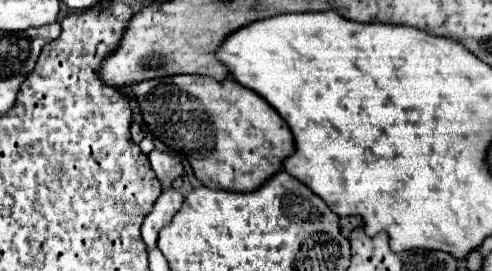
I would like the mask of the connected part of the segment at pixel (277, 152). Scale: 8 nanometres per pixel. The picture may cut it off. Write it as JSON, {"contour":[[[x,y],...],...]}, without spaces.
{"contour":[[[170,75],[164,79],[148,79],[132,85],[132,95],[140,105],[142,119],[152,131],[154,139],[164,143],[170,151],[176,151],[188,159],[196,179],[206,187],[224,191],[254,191],[268,177],[282,169],[282,161],[292,155],[292,133],[284,119],[252,89],[240,85],[234,79],[214,81],[200,75]]]}

